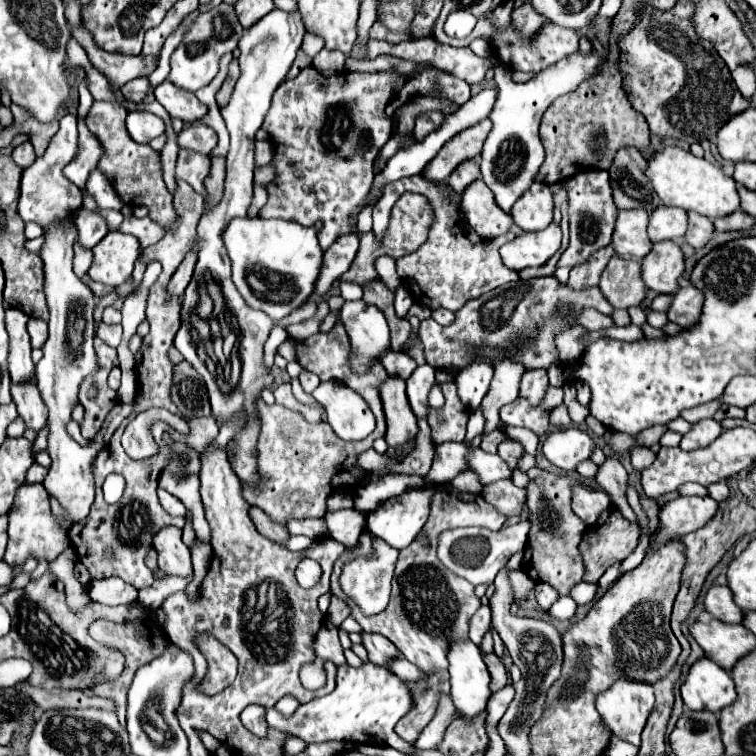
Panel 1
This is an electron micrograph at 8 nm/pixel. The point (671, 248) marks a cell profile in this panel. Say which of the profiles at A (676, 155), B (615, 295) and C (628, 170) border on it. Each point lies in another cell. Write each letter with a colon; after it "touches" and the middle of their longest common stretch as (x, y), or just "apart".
A: apart
B: touches (640, 275)
C: apart

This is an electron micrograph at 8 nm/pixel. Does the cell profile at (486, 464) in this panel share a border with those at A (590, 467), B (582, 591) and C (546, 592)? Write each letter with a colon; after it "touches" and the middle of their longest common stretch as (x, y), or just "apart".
A: apart
B: apart
C: apart

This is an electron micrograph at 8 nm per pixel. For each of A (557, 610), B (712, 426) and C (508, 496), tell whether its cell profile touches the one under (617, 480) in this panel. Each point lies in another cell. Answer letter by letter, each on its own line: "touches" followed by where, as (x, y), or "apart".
A: apart
B: apart
C: apart

